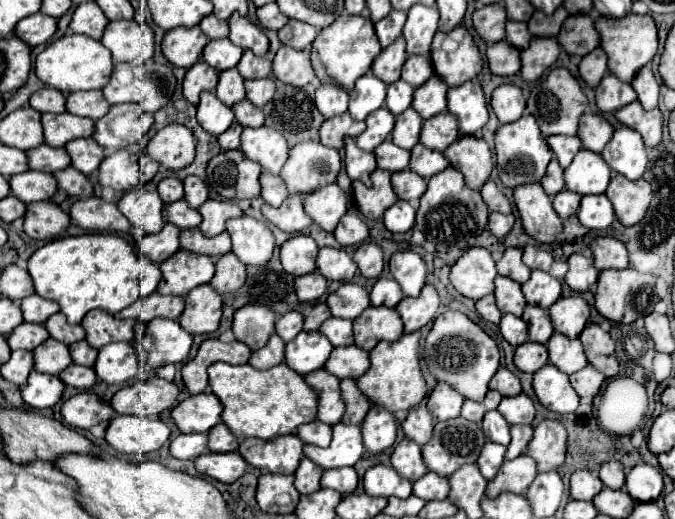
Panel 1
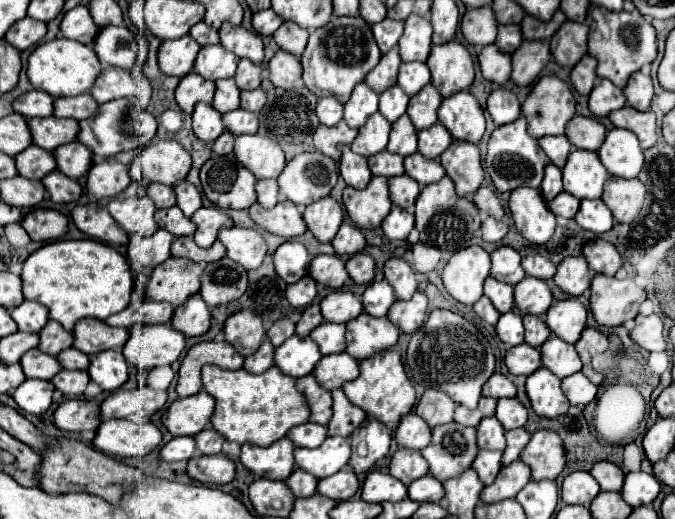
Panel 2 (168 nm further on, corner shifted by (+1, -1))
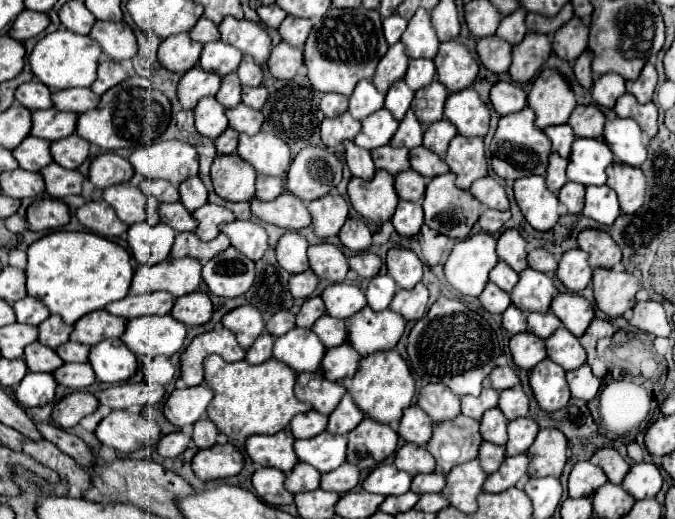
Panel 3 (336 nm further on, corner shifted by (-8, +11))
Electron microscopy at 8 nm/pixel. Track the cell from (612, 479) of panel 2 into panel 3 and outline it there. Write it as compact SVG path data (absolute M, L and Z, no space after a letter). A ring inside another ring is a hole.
M602 448L602 450L598 450L598 452L590 458L590 462L596 464L596 466L600 466L600 468L606 472L606 476L608 476L608 480L610 480L612 484L622 484L624 476L626 476L628 470L630 470L630 464L628 464L628 462L620 456L620 452L614 450L614 448Z

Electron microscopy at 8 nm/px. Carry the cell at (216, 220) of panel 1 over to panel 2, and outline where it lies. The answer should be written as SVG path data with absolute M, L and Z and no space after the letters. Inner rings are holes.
M199 208L193 216L191 222L197 226L197 232L193 234L193 240L201 248L209 248L217 240L217 232L221 226L231 228L233 220L221 210L221 208Z

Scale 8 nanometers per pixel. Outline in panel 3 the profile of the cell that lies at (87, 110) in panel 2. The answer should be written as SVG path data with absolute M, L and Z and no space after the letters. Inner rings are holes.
M68 88L68 90L56 90L52 94L52 100L54 100L54 108L84 114L96 108L100 96L94 94L90 88Z

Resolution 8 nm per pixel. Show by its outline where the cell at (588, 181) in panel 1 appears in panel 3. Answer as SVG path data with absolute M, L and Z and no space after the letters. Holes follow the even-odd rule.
M576 138L572 144L568 180L584 186L606 184L606 168L614 162L614 154L604 140Z

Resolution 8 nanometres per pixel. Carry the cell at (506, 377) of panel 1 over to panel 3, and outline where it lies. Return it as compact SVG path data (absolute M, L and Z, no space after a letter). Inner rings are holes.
M496 366L488 376L486 376L486 386L492 386L496 390L506 390L514 388L520 384L520 378L516 376L514 368L510 366Z

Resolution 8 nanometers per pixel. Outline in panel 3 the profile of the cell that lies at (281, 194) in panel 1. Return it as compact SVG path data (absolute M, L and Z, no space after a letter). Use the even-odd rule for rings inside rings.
M258 176L256 180L256 198L274 200L282 194L282 180L278 176Z

